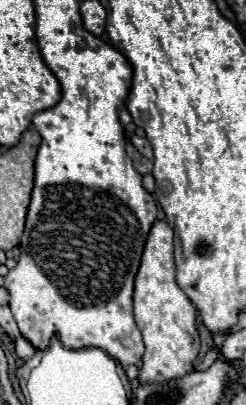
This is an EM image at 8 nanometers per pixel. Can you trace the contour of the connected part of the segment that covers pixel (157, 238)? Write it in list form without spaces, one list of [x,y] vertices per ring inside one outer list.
[[[154,222],[134,282],[133,314],[146,344],[142,368],[138,374],[140,384],[162,384],[168,378],[182,378],[194,370],[194,362],[200,354],[198,312],[190,298],[176,284],[172,242],[172,228],[166,222]]]

